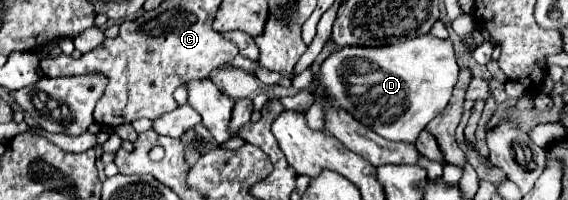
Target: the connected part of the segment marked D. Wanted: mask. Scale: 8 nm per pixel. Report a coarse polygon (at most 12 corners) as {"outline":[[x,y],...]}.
{"outline":[[431,34],[329,54],[317,86],[415,142],[459,76]]}

